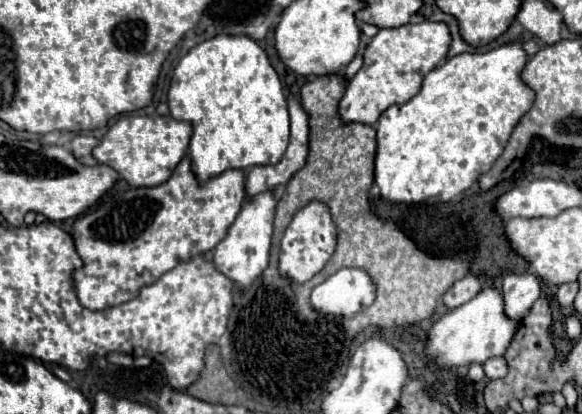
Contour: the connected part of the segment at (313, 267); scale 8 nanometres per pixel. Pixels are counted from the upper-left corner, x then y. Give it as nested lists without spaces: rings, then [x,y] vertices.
[[[311,200],[293,216],[291,224],[285,230],[279,254],[279,272],[295,282],[307,282],[323,270],[327,260],[333,256],[335,246],[337,246],[337,226],[331,218],[329,206],[319,200]]]

